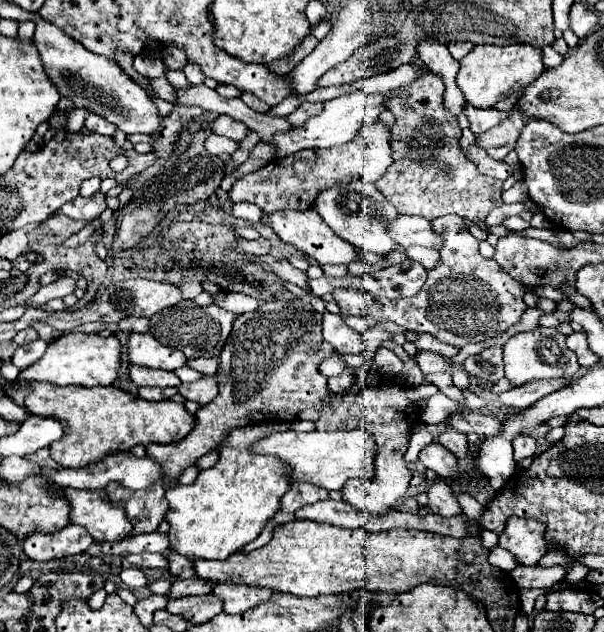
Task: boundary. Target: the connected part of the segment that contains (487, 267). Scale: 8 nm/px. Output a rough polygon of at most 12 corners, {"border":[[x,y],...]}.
{"border":[[459,215],[431,227],[441,261],[419,295],[355,287],[341,315],[387,319],[453,347],[527,309],[523,285],[479,253]]}

